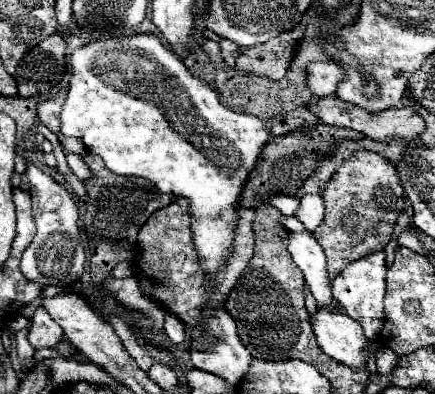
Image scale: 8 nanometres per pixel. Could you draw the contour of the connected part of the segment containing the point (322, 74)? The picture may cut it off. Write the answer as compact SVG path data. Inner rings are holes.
M317 61L307 65L307 87L317 97L327 97L329 93L335 93L341 77L341 67L333 61Z

